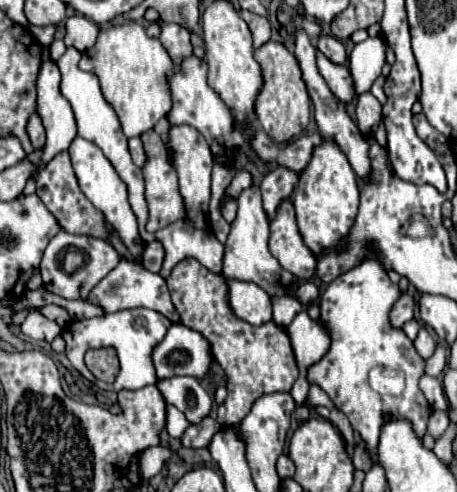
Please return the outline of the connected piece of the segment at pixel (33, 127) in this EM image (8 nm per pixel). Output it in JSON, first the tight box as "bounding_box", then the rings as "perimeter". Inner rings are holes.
{"bounding_box":[28,115,46,147],"perimeter":[[[32,115],[30,121],[28,121],[28,135],[30,135],[30,141],[34,143],[34,147],[44,147],[46,141],[46,133],[42,121],[38,115]],[[40,143],[40,145],[36,145]]]}

